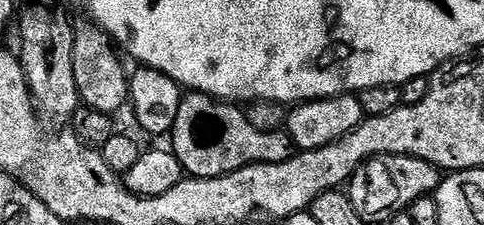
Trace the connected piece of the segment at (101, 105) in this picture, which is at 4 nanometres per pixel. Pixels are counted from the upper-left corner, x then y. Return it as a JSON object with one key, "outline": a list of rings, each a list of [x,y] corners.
{"outline":[[[83,21],[83,24],[75,27],[73,78],[77,80],[77,89],[84,108],[91,108],[97,114],[115,117],[122,107],[128,106],[131,94],[129,71],[128,68],[123,68],[118,53],[120,54],[113,46],[111,36],[106,35],[96,23]]]}

